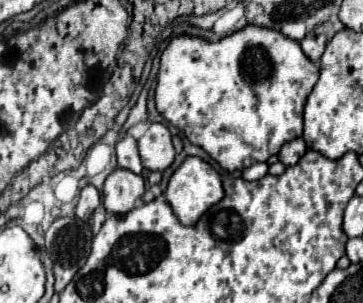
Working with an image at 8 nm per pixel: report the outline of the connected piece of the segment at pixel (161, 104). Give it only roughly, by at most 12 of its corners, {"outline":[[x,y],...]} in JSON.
{"outline":[[277,30],[173,38],[159,114],[223,170],[303,134],[319,68]]}

